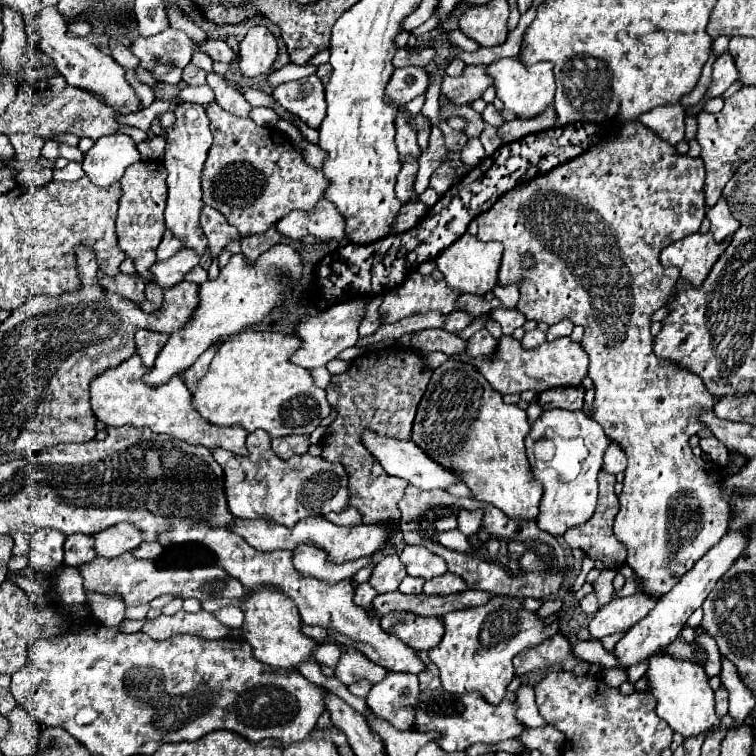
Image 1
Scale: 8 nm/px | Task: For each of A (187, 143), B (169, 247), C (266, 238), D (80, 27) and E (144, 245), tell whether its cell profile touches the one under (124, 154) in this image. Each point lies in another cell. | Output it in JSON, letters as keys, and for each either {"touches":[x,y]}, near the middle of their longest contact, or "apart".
{"A":"apart","B":"apart","C":"apart","D":"apart","E":{"touches":[128,167]}}

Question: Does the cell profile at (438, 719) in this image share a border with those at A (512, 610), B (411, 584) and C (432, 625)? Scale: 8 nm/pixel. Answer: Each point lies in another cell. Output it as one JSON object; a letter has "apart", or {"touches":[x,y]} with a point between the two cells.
{"A":{"touches":[474,690]},"B":"apart","C":"apart"}

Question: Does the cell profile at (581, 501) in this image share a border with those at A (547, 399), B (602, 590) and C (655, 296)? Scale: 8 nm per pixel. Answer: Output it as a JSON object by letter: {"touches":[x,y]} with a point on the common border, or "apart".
{"A":{"touches":[563,409]},"B":"apart","C":{"touches":[601,427]}}

